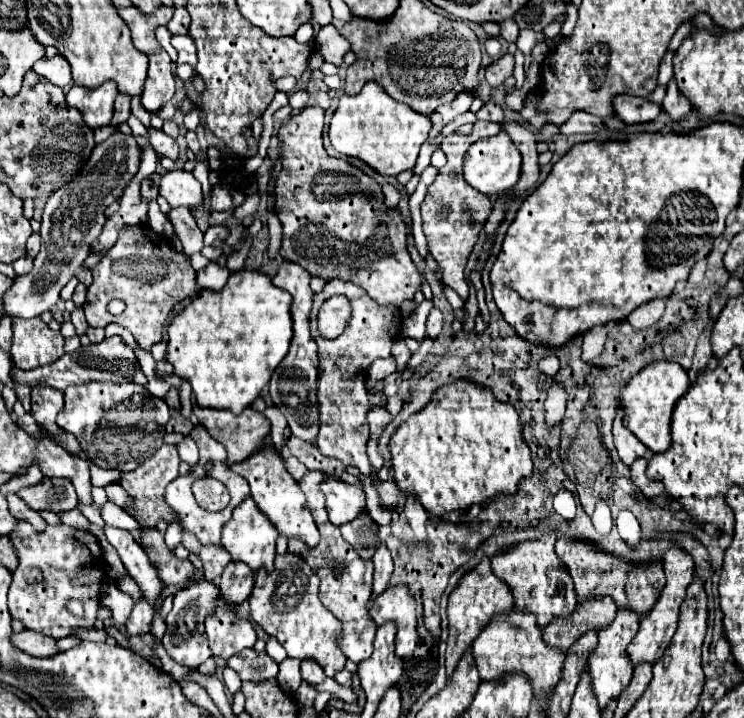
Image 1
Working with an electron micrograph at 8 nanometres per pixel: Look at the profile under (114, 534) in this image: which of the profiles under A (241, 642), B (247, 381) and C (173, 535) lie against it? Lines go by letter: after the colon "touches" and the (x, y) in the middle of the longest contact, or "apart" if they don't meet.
A: apart
B: apart
C: apart

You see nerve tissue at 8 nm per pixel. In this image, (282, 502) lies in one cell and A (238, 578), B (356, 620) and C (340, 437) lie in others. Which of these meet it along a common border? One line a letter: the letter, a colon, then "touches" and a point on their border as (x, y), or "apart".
A: apart
B: touches (312, 516)
C: apart

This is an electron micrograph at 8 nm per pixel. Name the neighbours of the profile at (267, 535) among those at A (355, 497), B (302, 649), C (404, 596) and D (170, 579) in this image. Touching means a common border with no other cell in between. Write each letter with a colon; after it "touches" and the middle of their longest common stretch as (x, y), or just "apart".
A: apart
B: touches (266, 568)
C: apart
D: apart

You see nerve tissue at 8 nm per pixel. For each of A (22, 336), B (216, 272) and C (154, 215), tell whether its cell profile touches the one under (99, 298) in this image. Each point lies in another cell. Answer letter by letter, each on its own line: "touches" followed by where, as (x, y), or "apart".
A: apart
B: touches (196, 281)
C: touches (156, 231)

